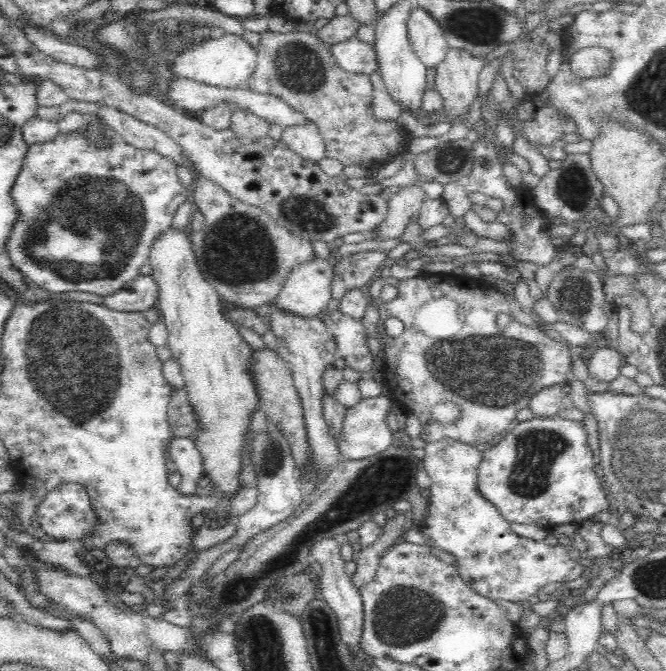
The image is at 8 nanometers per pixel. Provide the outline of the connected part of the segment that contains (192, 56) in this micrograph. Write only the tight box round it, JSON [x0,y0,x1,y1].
[174,33,257,87]

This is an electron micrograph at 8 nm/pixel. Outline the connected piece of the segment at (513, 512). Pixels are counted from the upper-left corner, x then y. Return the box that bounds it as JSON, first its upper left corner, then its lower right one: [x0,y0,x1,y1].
[478,417,612,529]

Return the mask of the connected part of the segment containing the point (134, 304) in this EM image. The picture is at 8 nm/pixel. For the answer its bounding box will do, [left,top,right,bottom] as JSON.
[99,274,160,314]

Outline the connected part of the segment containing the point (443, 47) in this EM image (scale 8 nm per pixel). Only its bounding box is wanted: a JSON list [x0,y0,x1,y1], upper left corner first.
[404,6,450,67]

